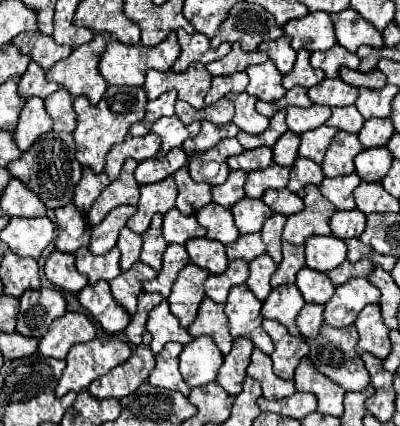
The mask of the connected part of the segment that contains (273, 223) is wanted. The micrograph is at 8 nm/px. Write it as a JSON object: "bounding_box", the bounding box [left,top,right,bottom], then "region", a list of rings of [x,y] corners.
{"bounding_box":[260,214,286,264],"region":[[[272,214],[272,216],[266,220],[266,224],[264,224],[262,232],[260,232],[260,234],[262,234],[262,240],[264,240],[266,248],[268,248],[268,254],[272,256],[272,260],[274,260],[276,264],[282,262],[282,254],[280,254],[280,234],[282,234],[284,222],[286,222],[286,216],[282,216],[282,214]]]}

